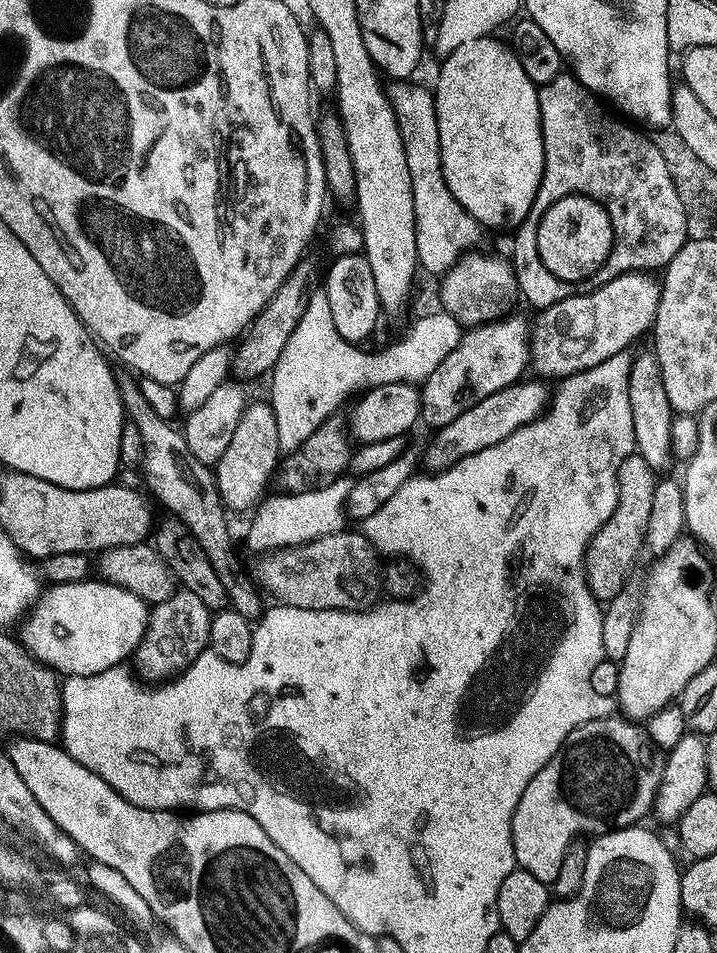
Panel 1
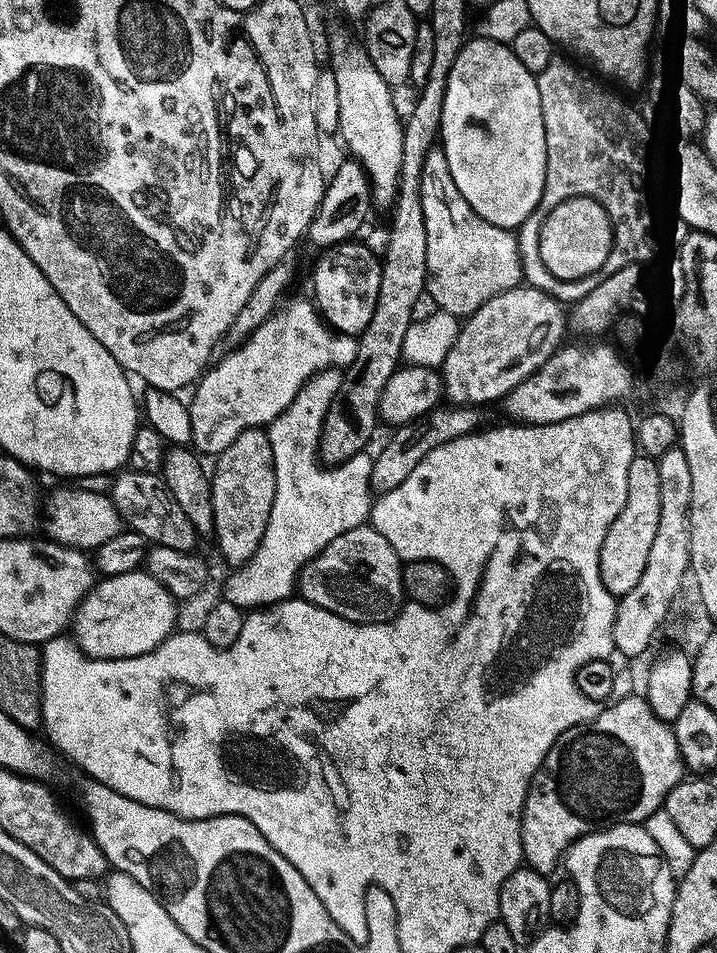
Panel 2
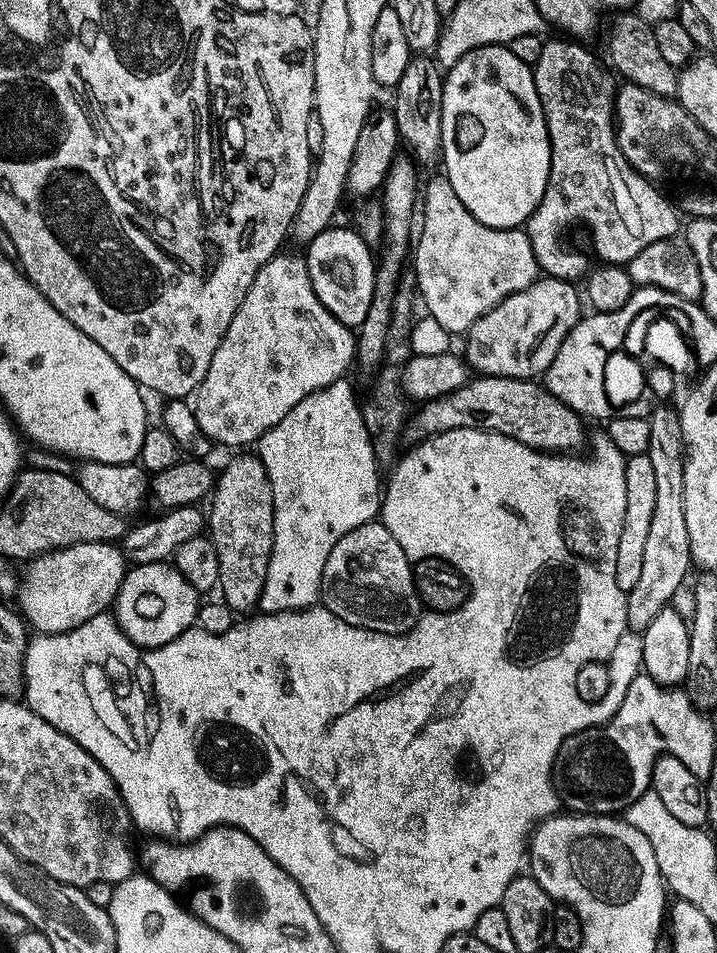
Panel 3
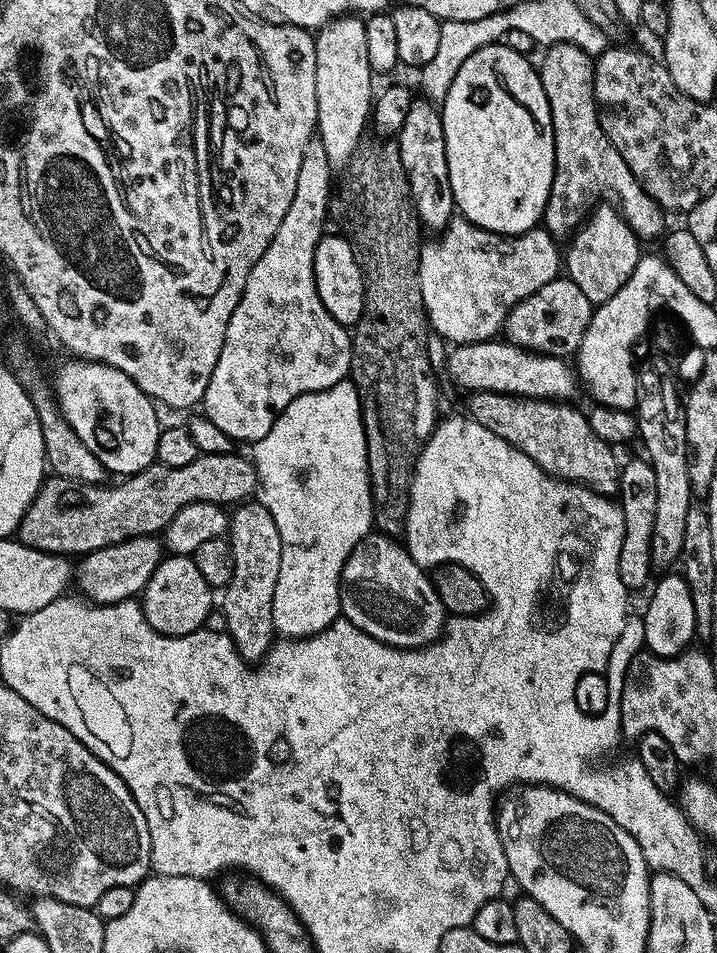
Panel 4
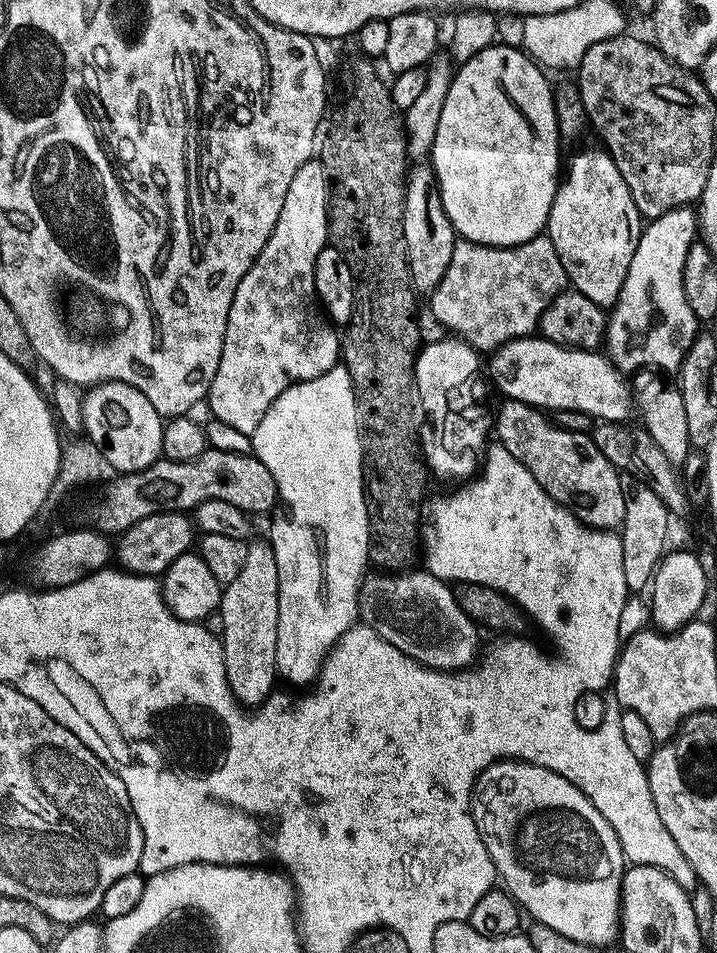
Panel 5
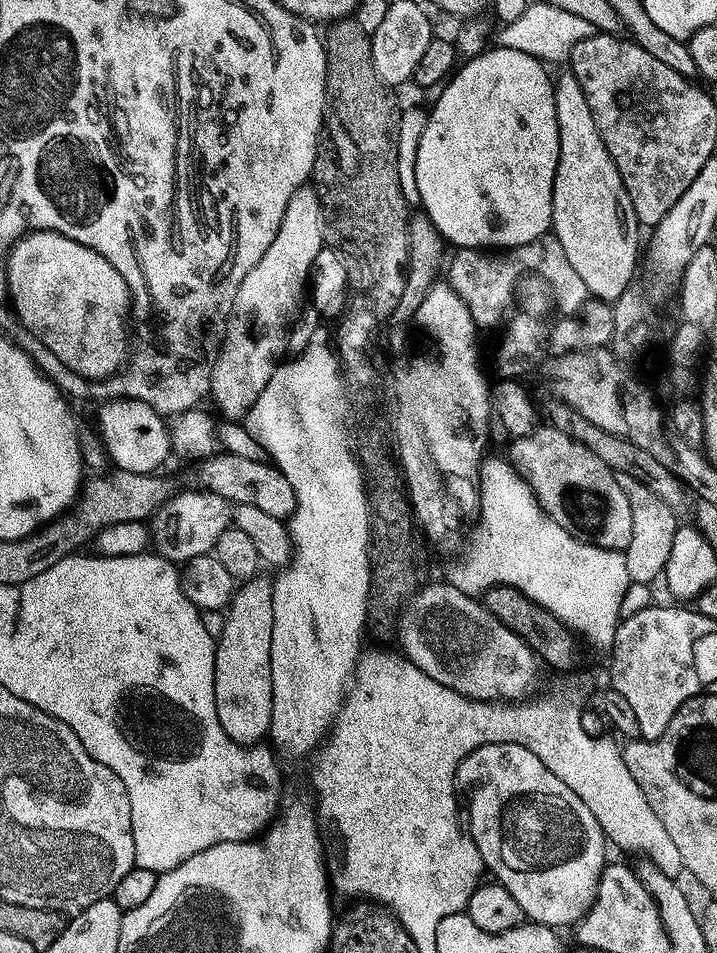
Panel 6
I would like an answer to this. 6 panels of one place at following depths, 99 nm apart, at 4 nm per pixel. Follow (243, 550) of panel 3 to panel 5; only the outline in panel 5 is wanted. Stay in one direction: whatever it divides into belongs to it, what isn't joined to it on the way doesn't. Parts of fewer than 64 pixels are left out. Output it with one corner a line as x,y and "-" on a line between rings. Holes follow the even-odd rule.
271,543
248,544
246,566
234,582
223,585
220,593
219,614
223,619
224,665
226,678
234,698
241,706
259,706
273,695
275,684
278,684
276,671
276,651
278,650
278,562
274,558

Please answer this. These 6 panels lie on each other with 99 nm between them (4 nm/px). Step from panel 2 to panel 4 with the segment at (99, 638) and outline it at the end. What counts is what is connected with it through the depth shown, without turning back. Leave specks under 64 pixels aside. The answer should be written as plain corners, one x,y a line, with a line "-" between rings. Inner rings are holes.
165,555
158,570
150,574
150,582
146,582
142,593
142,607
146,622
164,636
185,636
191,632
201,631
207,615
214,608
212,602
214,589
202,578
202,570
198,570
192,556

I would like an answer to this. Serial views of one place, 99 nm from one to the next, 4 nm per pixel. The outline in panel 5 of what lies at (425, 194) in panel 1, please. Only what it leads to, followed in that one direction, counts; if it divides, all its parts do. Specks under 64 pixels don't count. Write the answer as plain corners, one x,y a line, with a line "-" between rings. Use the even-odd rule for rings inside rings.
546,234
535,236
525,244
517,244
515,248
495,248
489,244
457,239
449,268
430,295
432,316
444,330
467,340
477,352
491,354
506,342
533,335
540,327
540,319
548,303
565,291
569,284
566,270

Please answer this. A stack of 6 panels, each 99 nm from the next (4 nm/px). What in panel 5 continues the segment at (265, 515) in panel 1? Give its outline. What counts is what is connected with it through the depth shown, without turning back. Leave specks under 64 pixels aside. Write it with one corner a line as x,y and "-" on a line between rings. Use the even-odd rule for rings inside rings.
324,378
319,382
313,382
307,380
301,384
291,384
287,390
282,394
278,394
278,398
270,406
270,410
266,410
266,414
262,418
262,422
258,422
258,432
254,436
254,444
259,449
258,455
261,460
264,461
266,470
270,470
270,474
274,474
274,482
276,483
276,498
278,501
278,507
271,513
270,519
272,519
272,537
270,537
270,543
274,550
274,558
278,562
278,650
276,651
276,671
281,681
289,680
292,684
308,684
311,685
319,676
321,667
324,663
324,659
328,657
328,651
333,648
338,641
342,638
342,634
346,630
350,630
352,625
357,623
358,609
360,607
360,585
364,583
366,575
366,569
370,564
370,541
368,538
368,501
366,499
366,489
364,486
364,461
362,459
364,455
364,444
360,440
360,419
356,413
356,391
350,386
346,387
345,381
332,380
333,378

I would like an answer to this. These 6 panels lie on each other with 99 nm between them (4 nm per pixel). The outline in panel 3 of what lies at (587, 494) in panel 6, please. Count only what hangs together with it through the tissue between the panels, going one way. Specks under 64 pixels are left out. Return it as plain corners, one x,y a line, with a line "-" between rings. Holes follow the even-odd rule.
477,375
475,378
469,379
468,383
458,386
458,390
450,390
450,394
442,394
433,400
425,400
419,405
420,408
411,413
406,421
406,440
409,445
415,446
433,436
437,432
445,432
446,430
458,430
459,428
469,428
470,430
482,430
483,432
497,432
503,436
514,438
518,442
522,442
526,446
538,449
539,452
546,452
549,454
564,454
569,450
580,450
586,444
586,436
584,440
584,424
585,421
574,410
570,410
570,406
566,406
566,402
562,402
558,398
554,398
554,394
550,394
543,383
537,382
535,379
519,380
518,378
506,378
505,376
482,376

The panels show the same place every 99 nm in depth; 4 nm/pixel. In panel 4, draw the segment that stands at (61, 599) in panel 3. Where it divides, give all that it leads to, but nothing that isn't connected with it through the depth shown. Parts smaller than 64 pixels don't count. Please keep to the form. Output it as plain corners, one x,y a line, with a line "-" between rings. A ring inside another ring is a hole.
155,535
135,536
126,542
94,550
79,561
78,584
80,580
81,588
79,591
94,604
117,604
123,600
139,597
144,591
146,582
150,582
150,574
158,570
165,555
165,549

